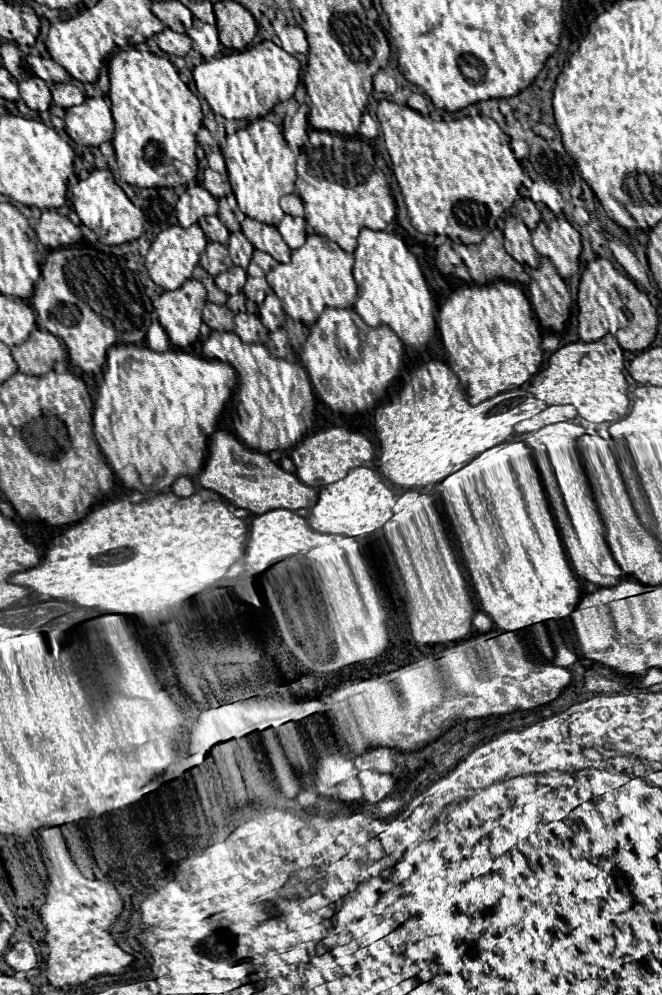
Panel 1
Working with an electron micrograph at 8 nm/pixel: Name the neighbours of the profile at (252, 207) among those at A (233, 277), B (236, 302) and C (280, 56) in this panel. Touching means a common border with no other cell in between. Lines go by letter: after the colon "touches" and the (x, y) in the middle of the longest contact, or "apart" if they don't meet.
A: apart
B: apart
C: touches (256, 119)

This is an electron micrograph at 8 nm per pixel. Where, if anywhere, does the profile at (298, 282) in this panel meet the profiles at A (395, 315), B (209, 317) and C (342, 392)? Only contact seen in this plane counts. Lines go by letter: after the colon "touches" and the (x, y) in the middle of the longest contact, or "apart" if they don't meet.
A: touches (354, 280)
B: apart
C: touches (329, 307)

